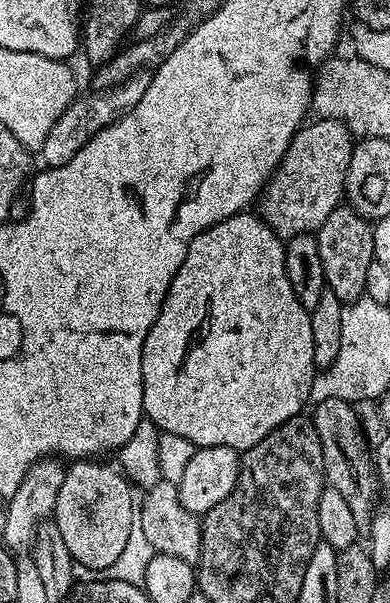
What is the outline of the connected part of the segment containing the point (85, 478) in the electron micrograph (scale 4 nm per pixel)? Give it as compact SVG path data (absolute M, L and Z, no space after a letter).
M77 459L66 468L63 487L59 487L59 499L55 499L52 520L57 522L60 534L78 566L104 571L130 548L128 535L131 530L133 513L131 511L130 482L120 468L100 465L97 459Z

